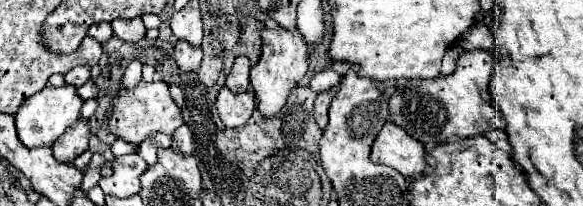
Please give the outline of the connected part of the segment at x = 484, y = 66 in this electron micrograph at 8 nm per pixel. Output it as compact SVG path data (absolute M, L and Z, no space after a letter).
M473 49L457 57L457 67L451 75L439 75L431 81L405 81L389 97L391 121L403 127L421 143L443 143L449 137L473 137L491 129L493 117L499 115L489 93L489 79L495 67L495 57L489 51Z

